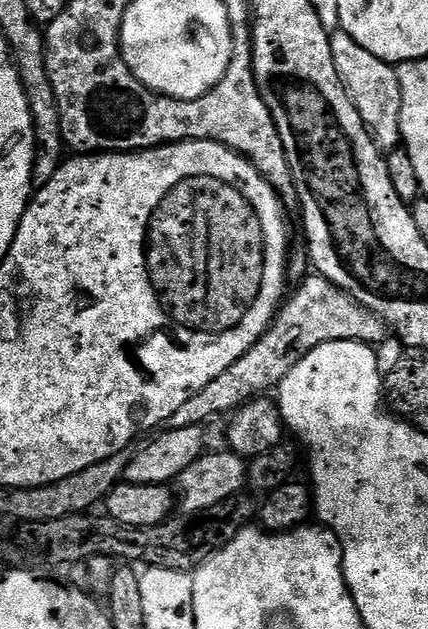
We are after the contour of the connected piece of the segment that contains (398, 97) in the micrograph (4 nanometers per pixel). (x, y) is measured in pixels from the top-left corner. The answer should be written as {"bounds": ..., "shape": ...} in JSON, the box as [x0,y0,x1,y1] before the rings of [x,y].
{"bounds":[332,31,402,151],"shape":[[[343,31],[333,32],[332,58],[338,71],[338,79],[342,79],[342,87],[346,95],[350,95],[350,103],[362,115],[362,123],[376,140],[381,151],[391,151],[401,144],[399,117],[402,115],[402,91],[399,89],[397,70],[388,62],[378,59],[378,55],[370,55],[366,47],[358,47],[350,35]]]}

